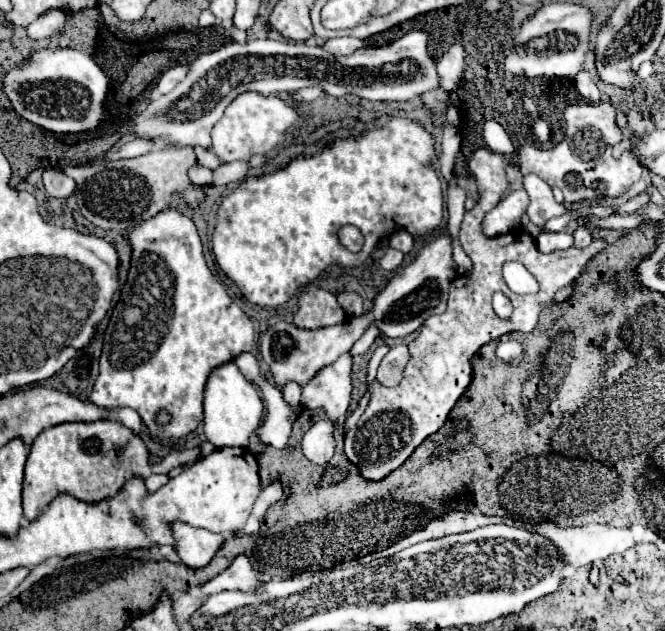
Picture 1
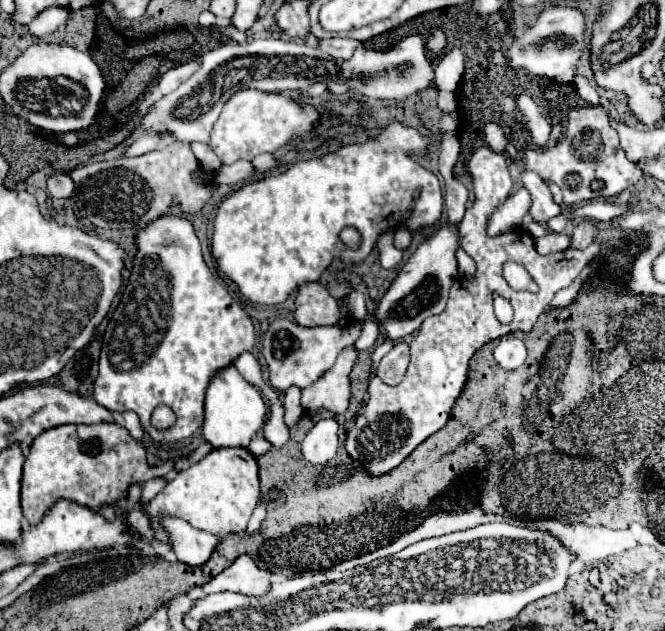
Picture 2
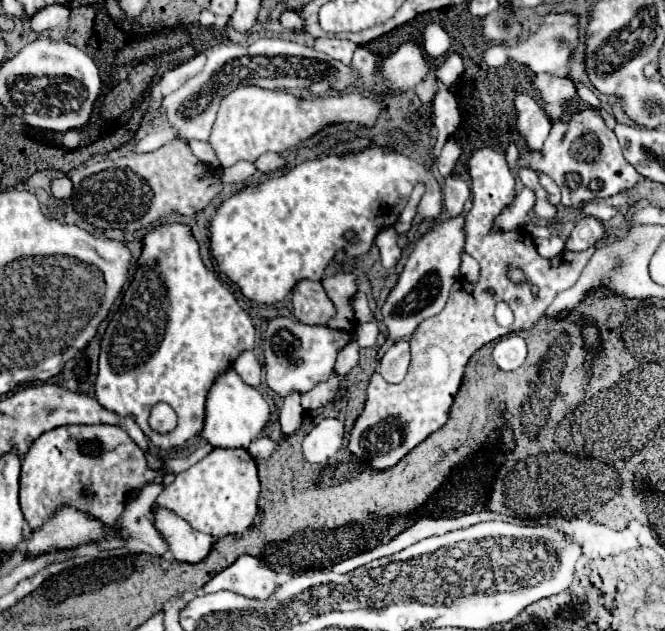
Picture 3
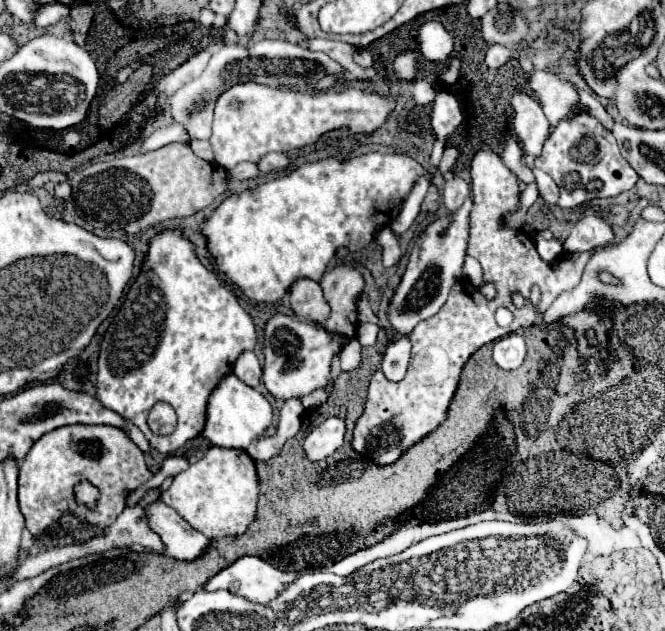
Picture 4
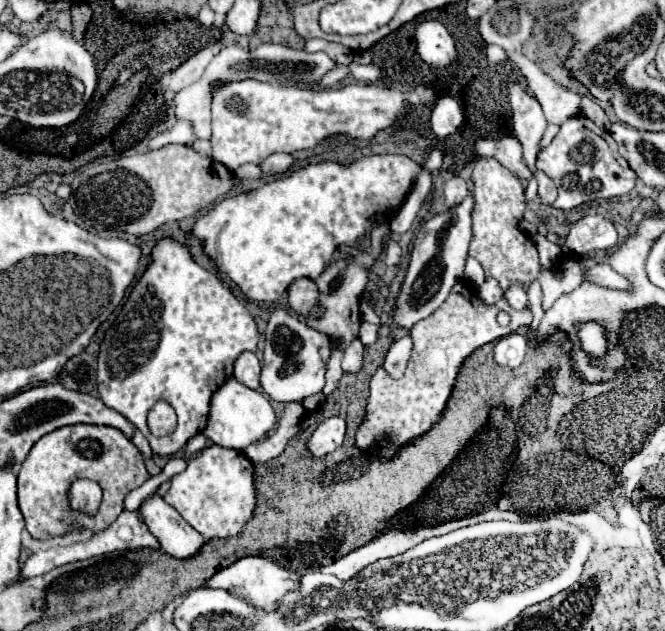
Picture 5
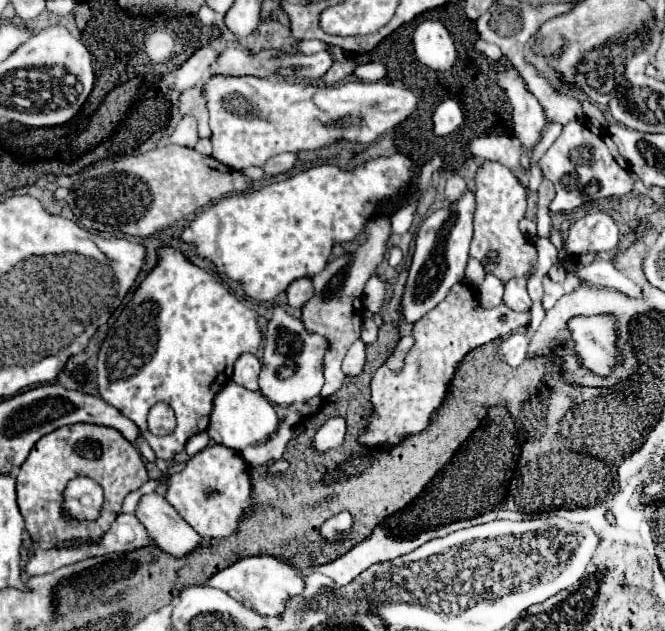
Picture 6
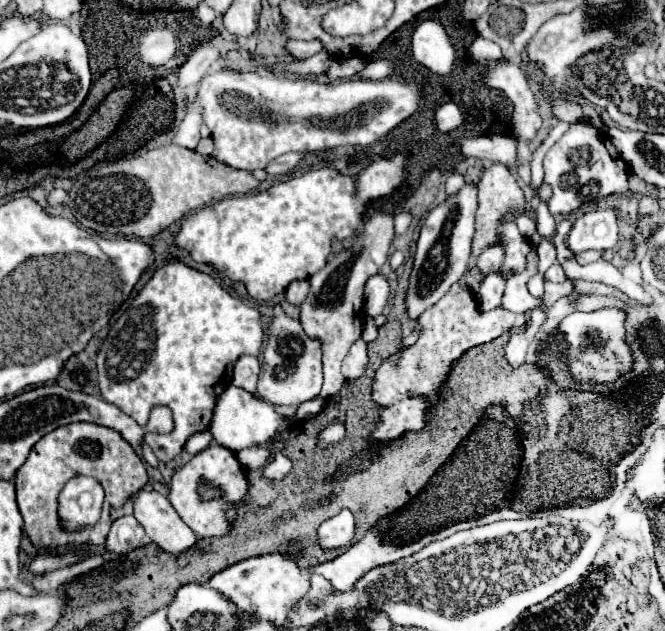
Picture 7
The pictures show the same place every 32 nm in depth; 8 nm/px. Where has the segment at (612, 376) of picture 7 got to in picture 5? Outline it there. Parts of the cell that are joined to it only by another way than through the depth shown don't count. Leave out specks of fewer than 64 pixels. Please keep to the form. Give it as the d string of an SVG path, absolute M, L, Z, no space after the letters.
M578 322L576 324L576 336L580 342L580 348L584 350L584 354L590 358L590 362L598 362L606 356L608 352L608 338L606 338L606 328L596 322Z

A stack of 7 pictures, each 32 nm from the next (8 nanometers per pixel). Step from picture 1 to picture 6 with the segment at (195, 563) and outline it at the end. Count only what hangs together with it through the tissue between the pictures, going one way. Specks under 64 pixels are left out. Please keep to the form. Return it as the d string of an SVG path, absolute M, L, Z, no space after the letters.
M156 492L144 494L134 514L144 524L156 546L172 556L184 556L184 552L192 552L192 548L196 548L200 542L200 536L188 524L184 524L168 500Z

